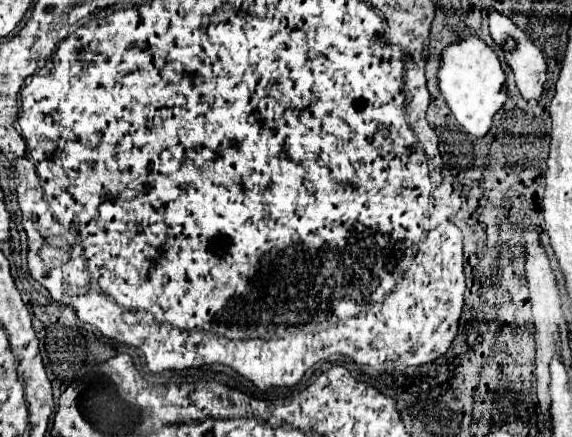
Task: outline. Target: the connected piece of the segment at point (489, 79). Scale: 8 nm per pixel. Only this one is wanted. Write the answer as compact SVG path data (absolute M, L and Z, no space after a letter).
M467 35L455 43L449 43L441 51L439 71L437 71L439 91L451 113L459 121L461 127L467 129L473 137L483 137L491 129L493 115L507 101L505 73L501 69L501 61L495 51L475 35Z

